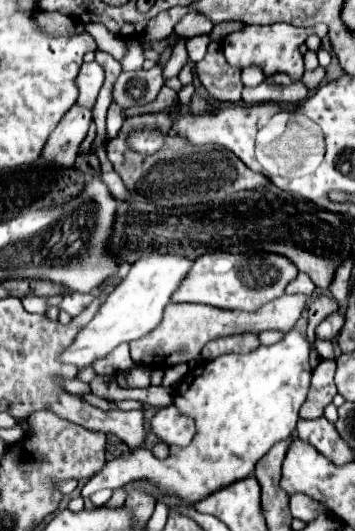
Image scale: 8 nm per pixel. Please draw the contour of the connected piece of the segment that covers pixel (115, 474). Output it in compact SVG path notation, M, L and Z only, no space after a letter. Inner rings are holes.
M292 329L284 333L284 337L270 345L264 347L260 345L256 351L246 353L246 355L220 355L212 361L202 361L198 363L178 385L178 393L174 395L174 405L192 417L196 421L196 437L186 449L170 447L170 455L166 459L156 459L152 451L148 449L138 449L138 453L130 451L128 455L122 455L118 459L112 459L106 463L106 469L102 473L94 475L84 487L82 487L82 497L88 499L92 493L100 489L118 489L128 485L130 481L138 479L150 479L154 481L162 491L174 493L182 497L186 503L196 503L204 499L206 495L214 493L220 487L226 487L238 479L248 477L254 471L254 465L282 439L290 437L292 431L296 431L296 421L298 421L298 411L302 403L306 401L306 395L310 391L310 377L312 369L308 363L308 341L306 337Z

